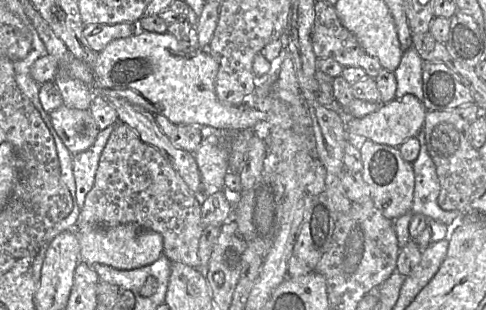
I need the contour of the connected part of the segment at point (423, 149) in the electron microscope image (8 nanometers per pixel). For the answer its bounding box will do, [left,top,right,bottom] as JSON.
[411,128,464,232]

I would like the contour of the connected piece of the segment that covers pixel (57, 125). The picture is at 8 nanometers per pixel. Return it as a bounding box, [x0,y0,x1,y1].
[49,105,100,155]

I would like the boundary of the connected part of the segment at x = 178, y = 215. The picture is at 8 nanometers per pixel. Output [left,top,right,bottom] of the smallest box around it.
[75,122,203,267]

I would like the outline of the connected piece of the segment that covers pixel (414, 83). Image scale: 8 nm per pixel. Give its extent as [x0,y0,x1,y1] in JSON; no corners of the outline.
[393,46,424,102]

